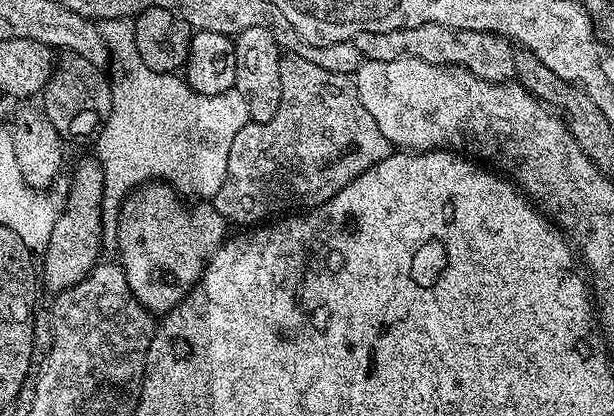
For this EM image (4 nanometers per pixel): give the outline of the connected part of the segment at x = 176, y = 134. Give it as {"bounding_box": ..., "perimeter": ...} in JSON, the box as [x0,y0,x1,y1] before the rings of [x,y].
{"bounding_box":[97,31,249,225],"perimeter":[[[108,31],[106,38],[107,49],[111,51],[111,113],[97,136],[97,163],[103,168],[104,225],[114,225],[123,201],[148,182],[166,182],[187,198],[214,198],[217,190],[221,190],[221,182],[225,182],[233,138],[237,138],[237,130],[249,122],[245,98],[234,90],[225,94],[197,94],[182,75],[149,70],[149,66],[141,62],[141,54],[135,50],[134,31]]]}

